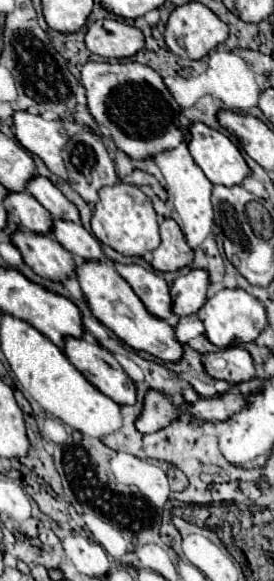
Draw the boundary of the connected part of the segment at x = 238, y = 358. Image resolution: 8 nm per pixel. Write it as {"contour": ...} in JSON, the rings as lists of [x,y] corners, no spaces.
{"contour":[[[227,347],[203,357],[205,371],[215,379],[225,379],[231,383],[243,383],[255,377],[253,359],[243,347]]]}

